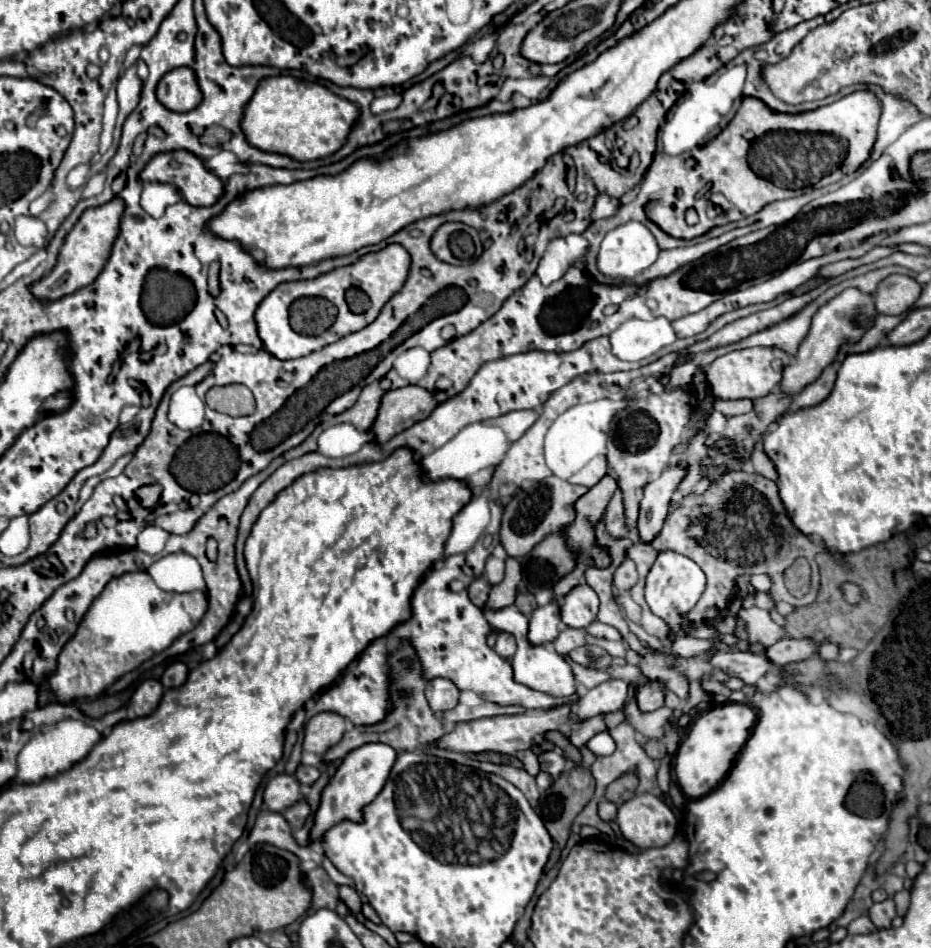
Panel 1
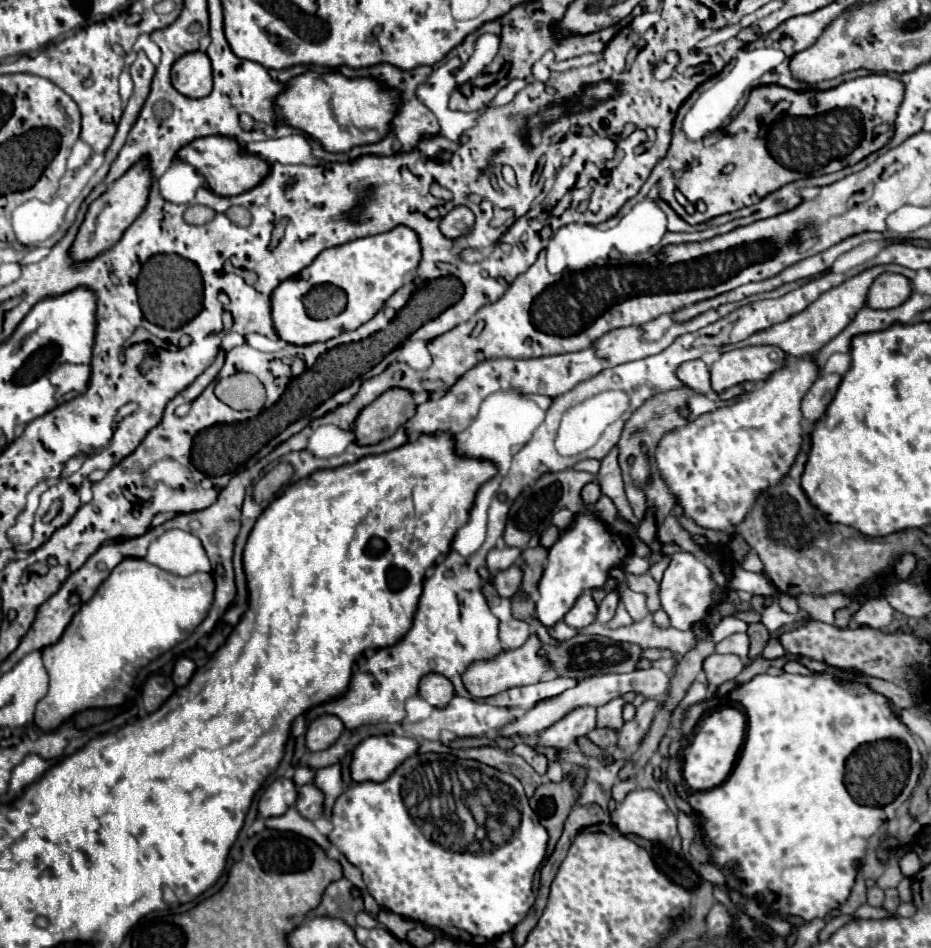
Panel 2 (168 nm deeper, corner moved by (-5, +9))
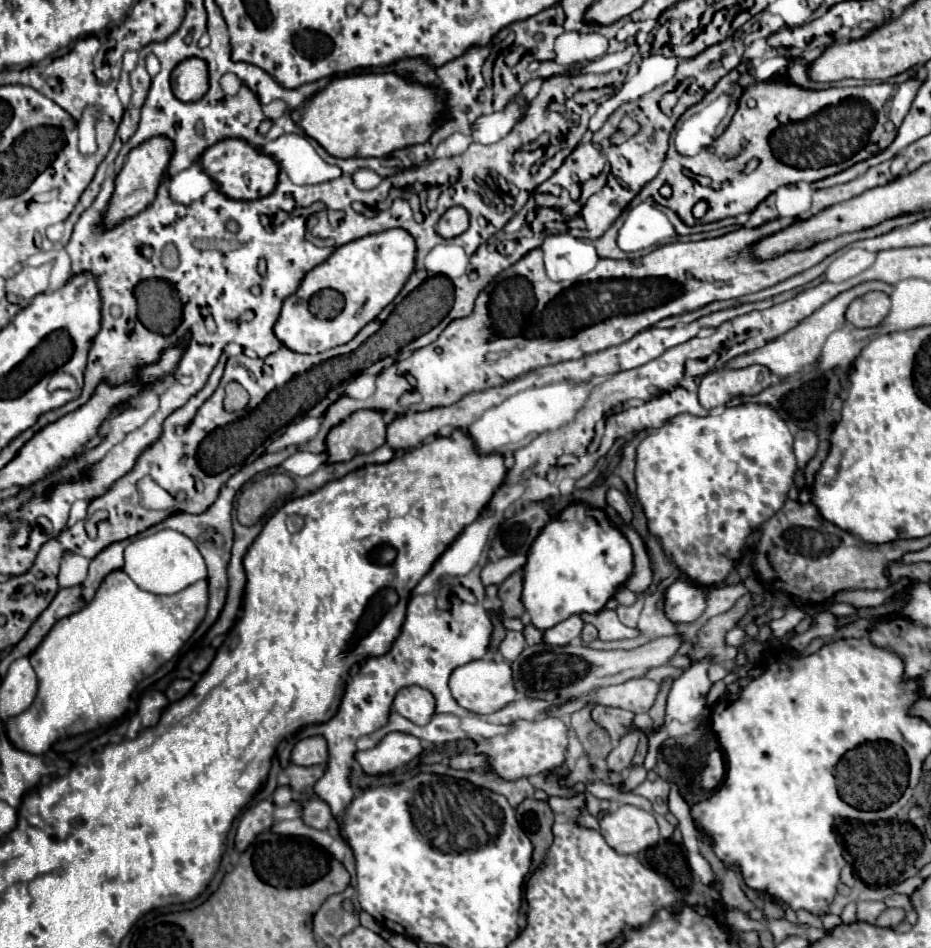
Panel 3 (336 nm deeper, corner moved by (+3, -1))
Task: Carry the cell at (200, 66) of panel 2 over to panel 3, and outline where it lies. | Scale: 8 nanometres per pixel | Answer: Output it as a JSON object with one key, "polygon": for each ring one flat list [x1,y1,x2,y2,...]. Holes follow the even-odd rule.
{"polygon":[[200,58,180,62,172,72,174,96,182,102,196,102,208,92,208,68]]}

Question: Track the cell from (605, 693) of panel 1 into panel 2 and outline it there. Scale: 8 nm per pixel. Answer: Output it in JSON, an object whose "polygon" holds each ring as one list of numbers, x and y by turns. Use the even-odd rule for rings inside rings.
{"polygon":[[574,708,558,724,538,734,538,744,554,750,566,750,580,736,586,736,596,726,596,708]]}

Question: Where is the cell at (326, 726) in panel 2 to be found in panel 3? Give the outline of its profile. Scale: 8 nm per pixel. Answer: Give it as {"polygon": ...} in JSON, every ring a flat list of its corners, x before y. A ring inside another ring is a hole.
{"polygon":[[322,736,302,738,292,750,292,762,298,766,314,766,328,762,328,744]]}

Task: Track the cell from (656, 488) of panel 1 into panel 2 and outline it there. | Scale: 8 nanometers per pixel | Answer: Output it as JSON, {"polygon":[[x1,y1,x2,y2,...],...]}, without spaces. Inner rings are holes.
{"polygon":[[652,512,640,522,638,528,634,528,634,536,640,538,642,542,646,542,646,544,652,544,652,540,656,538,656,524,654,524]]}

